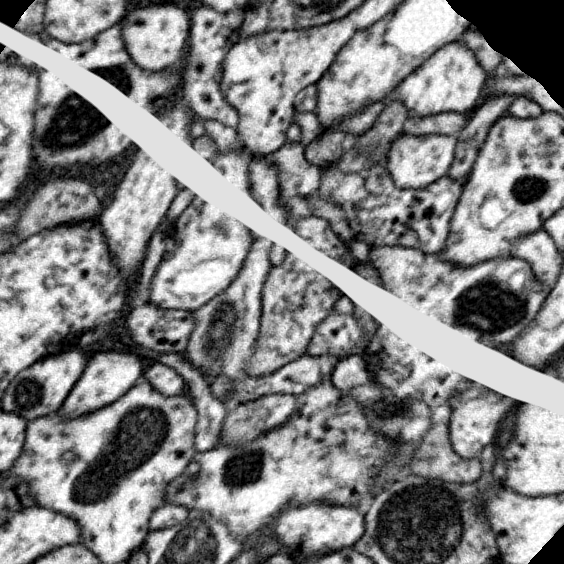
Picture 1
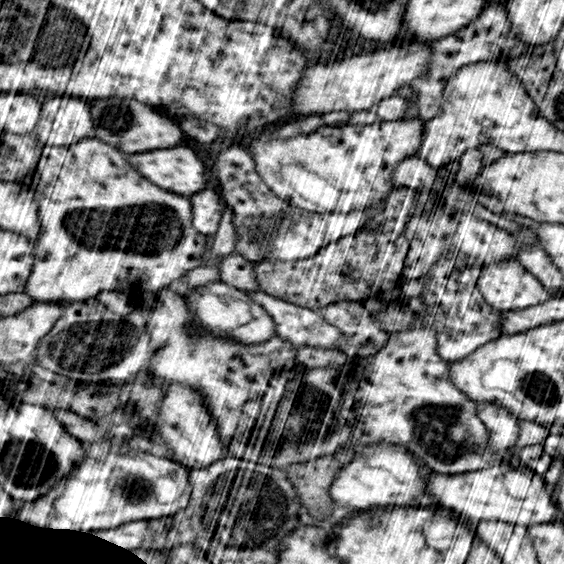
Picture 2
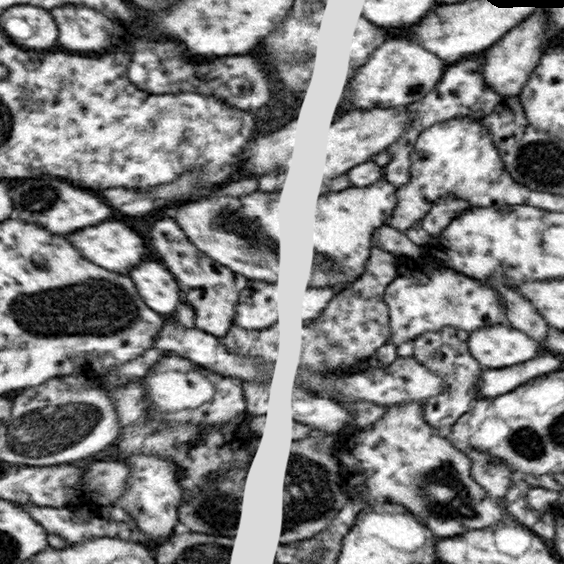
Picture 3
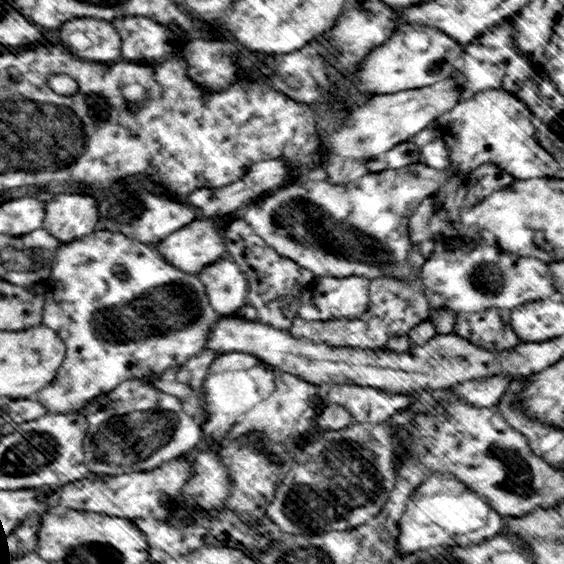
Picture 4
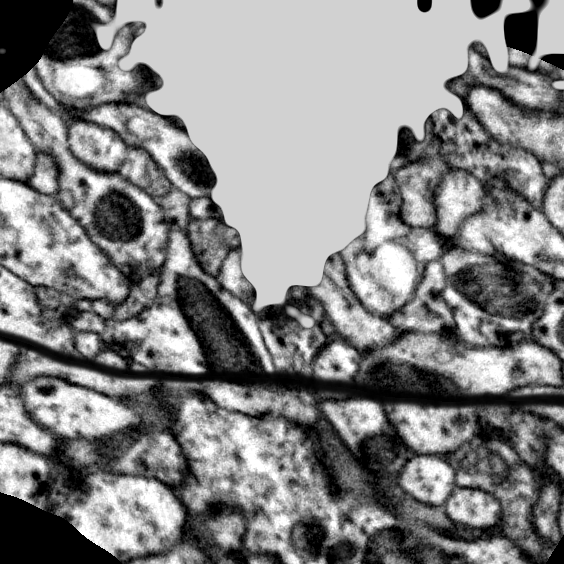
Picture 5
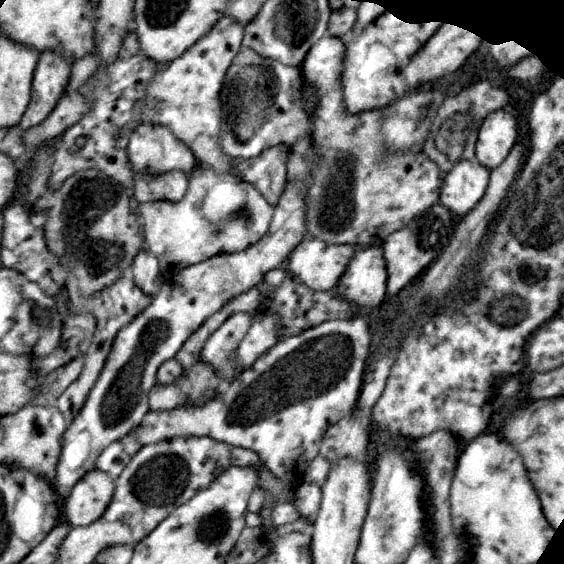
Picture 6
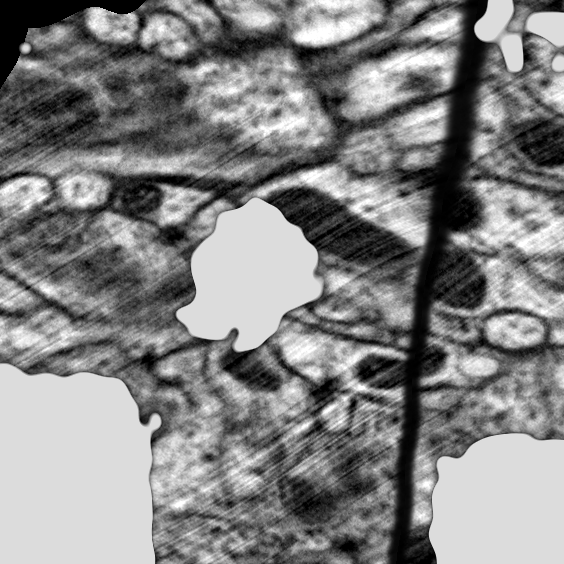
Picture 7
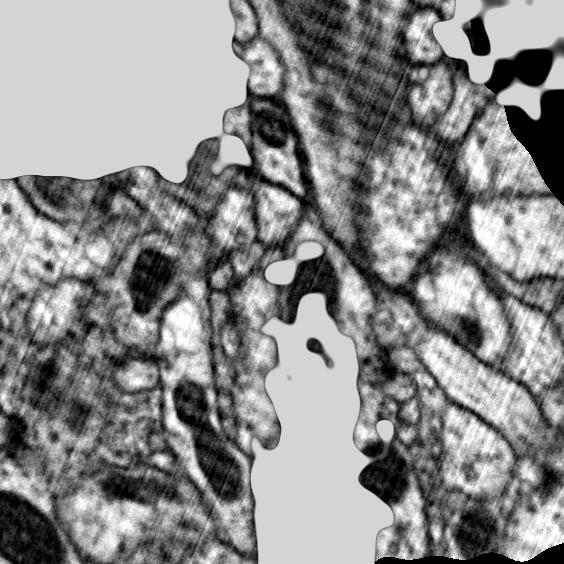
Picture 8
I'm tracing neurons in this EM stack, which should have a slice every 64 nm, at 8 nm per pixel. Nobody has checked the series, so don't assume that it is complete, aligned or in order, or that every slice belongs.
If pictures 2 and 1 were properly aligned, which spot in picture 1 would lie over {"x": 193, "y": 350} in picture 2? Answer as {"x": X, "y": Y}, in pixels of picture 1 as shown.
{"x": 258, "y": 475}

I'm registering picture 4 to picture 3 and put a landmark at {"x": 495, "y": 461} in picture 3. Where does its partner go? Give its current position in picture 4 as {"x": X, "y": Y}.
{"x": 549, "y": 435}

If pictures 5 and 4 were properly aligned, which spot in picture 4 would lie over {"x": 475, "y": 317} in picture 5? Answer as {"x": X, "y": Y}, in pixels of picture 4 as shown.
{"x": 137, "y": 400}

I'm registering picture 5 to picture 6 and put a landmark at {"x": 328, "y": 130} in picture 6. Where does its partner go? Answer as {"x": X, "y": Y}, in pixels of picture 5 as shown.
{"x": 471, "y": 372}

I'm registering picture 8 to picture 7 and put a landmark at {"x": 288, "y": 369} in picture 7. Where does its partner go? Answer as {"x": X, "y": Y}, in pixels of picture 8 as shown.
{"x": 161, "y": 315}

